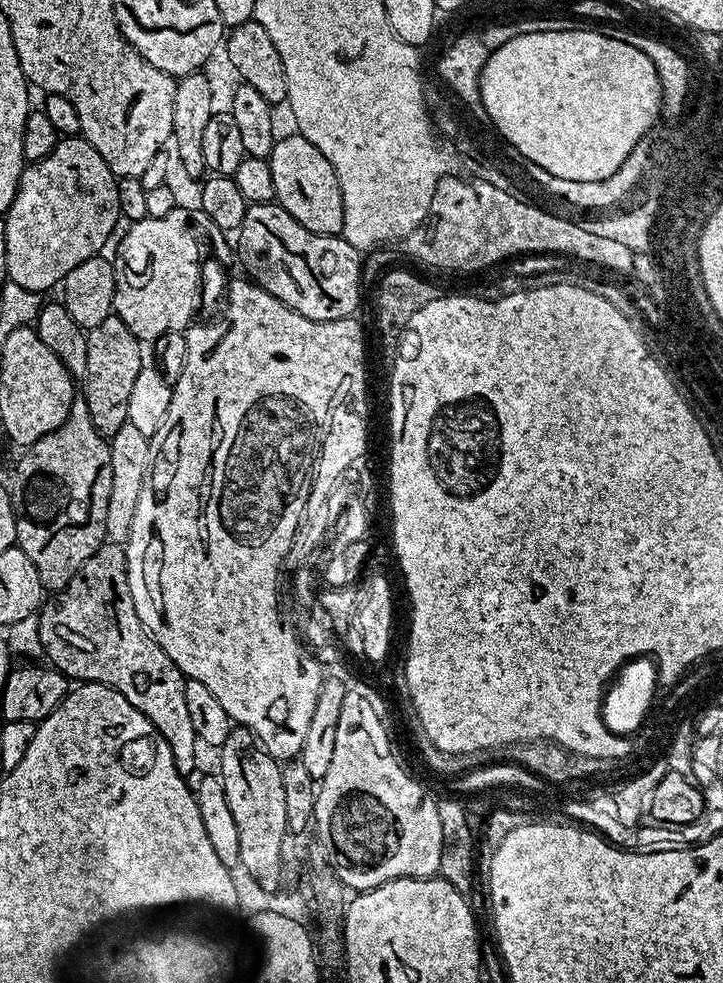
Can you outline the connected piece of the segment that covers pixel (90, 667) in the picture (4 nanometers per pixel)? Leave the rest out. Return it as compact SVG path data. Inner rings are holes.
M105 542L98 551L70 578L67 586L51 598L45 599L39 613L40 642L47 663L67 676L69 681L86 684L105 684L115 695L126 698L134 710L138 710L166 738L170 754L174 756L174 766L180 775L187 777L197 771L196 748L198 741L194 726L190 723L190 713L186 707L186 690L183 672L175 662L149 636L134 610L134 598L130 598L128 585L128 553L123 544Z

